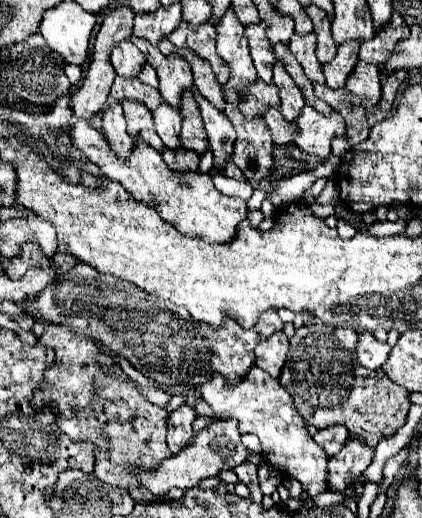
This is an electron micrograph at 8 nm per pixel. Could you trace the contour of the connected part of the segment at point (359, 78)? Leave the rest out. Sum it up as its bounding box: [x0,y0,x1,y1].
[346,61,380,111]

